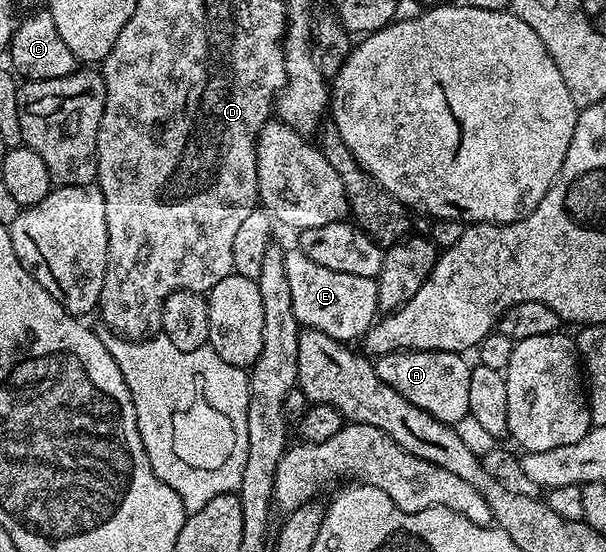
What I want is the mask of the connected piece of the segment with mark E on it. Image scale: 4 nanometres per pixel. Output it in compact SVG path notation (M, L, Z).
M288 251L284 255L284 267L286 271L286 283L290 287L290 303L292 314L297 322L305 329L317 329L330 335L335 341L352 343L352 340L363 338L364 334L372 328L378 317L376 304L378 303L378 291L373 278L362 275L342 275L342 271L330 271L330 267L318 267L314 259L306 259L299 251Z

